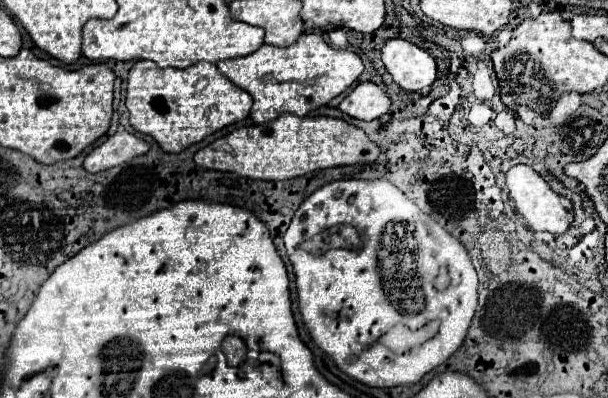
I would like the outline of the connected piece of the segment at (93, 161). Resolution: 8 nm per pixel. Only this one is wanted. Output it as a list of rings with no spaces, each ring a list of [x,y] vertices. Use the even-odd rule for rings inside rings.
[[[120,129],[112,137],[108,137],[100,147],[96,147],[92,153],[86,155],[84,169],[90,173],[98,173],[122,165],[138,155],[144,155],[148,149],[150,147],[144,139]]]

